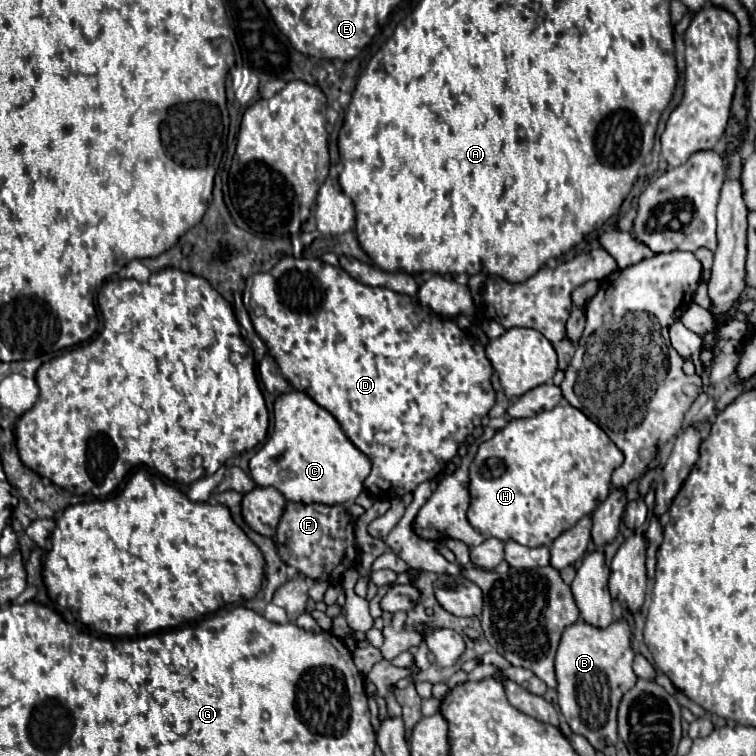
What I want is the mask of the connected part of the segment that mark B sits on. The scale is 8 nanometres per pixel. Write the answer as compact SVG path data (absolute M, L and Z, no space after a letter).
M625 618L613 620L607 628L597 628L585 620L577 620L563 632L555 658L559 708L571 730L585 736L595 750L603 750L617 742L617 706L623 692L637 682L631 668L633 658L631 630Z

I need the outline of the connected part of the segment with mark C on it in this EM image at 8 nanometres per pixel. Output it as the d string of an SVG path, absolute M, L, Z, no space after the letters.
M291 390L275 400L273 418L273 434L249 460L255 484L273 486L285 496L285 500L305 504L345 504L361 494L363 480L367 478L367 472L371 472L371 460L347 440L339 422L325 408L305 392Z

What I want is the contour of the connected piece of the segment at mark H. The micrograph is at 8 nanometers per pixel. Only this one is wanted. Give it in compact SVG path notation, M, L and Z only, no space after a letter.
M567 402L531 418L511 418L491 440L479 444L469 466L471 504L467 520L485 538L499 538L503 542L515 540L531 548L551 546L559 534L575 526L583 516L589 516L607 498L611 490L611 474L621 464L623 454L609 436Z

